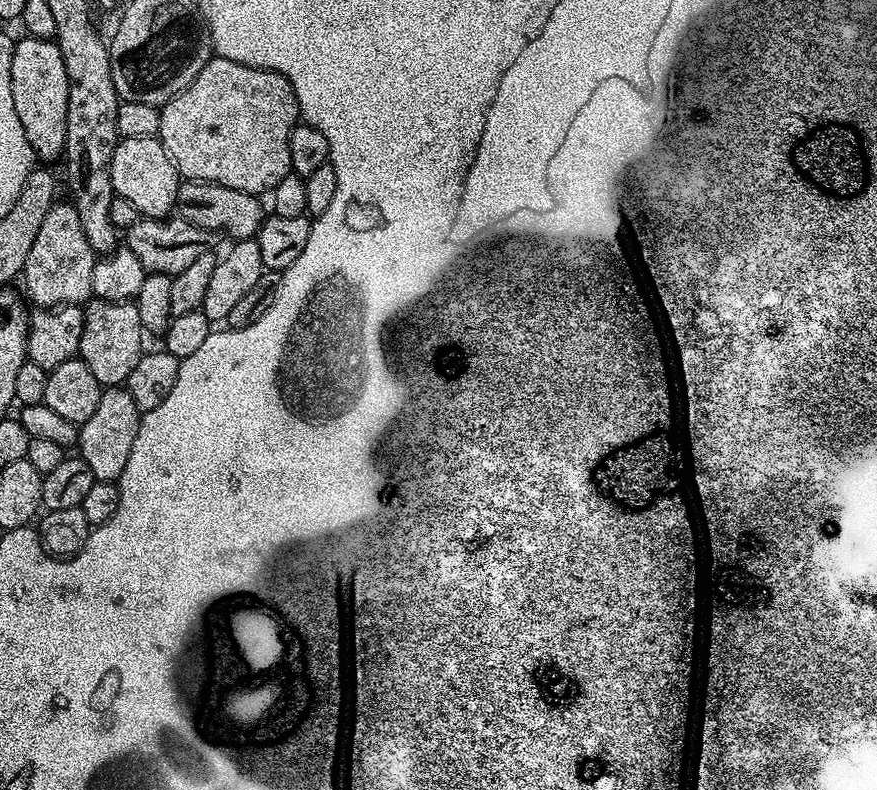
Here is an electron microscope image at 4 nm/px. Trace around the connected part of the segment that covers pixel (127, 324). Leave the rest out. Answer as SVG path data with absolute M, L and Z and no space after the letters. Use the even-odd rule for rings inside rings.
M96 298L83 309L82 313L84 325L78 351L79 359L84 361L84 365L88 367L90 374L94 374L94 378L100 385L123 385L128 379L130 370L134 370L142 355L140 349L142 329L135 303Z

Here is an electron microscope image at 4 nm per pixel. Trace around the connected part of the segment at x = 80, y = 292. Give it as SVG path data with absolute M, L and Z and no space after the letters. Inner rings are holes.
M53 203L52 209L46 214L38 230L38 238L34 238L34 246L30 246L22 273L29 298L44 310L65 304L80 306L93 295L91 272L97 257L90 242L86 242L86 234L82 234L82 222L78 222L78 214L72 209L71 203L60 203Z

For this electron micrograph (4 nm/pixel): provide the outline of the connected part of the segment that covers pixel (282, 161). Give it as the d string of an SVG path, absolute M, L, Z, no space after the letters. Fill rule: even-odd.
M213 55L202 70L182 90L160 108L160 145L172 159L181 177L188 182L203 182L226 186L253 194L271 193L282 178L292 172L288 139L298 123L300 108L288 79L265 68L251 68Z

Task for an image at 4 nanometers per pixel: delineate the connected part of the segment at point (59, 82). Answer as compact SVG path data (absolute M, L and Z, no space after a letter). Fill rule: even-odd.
M25 35L15 41L14 58L10 62L10 86L14 90L14 110L18 110L18 122L26 130L26 142L30 142L32 155L37 161L59 161L66 142L66 114L68 113L68 79L66 62L62 62L60 47L55 39L43 40Z

